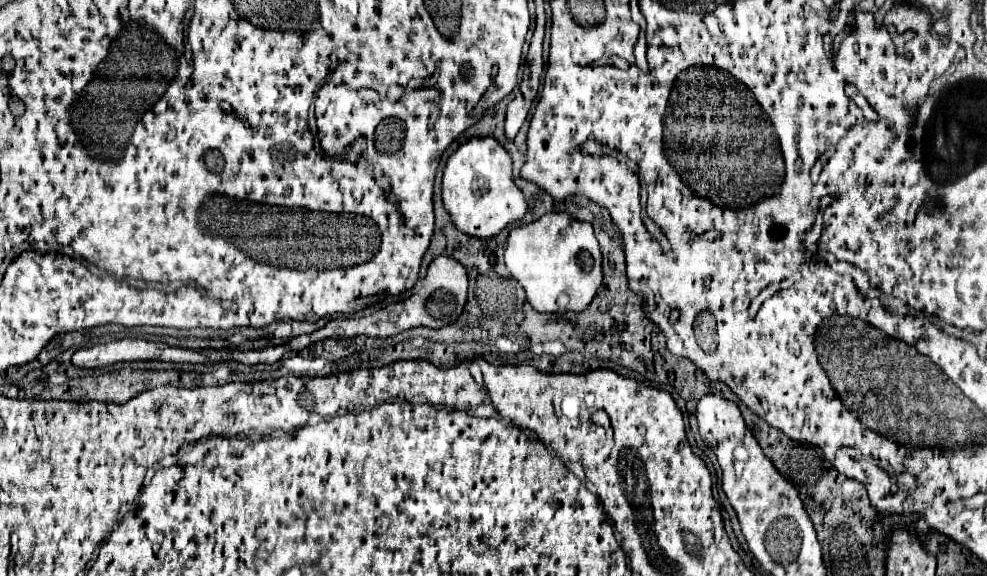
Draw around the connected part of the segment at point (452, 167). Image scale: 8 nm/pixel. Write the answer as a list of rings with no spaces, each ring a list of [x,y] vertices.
[[[476,136],[448,158],[442,180],[442,198],[458,230],[474,238],[496,236],[508,222],[522,220],[528,208],[522,190],[514,184],[512,156],[494,136]]]

